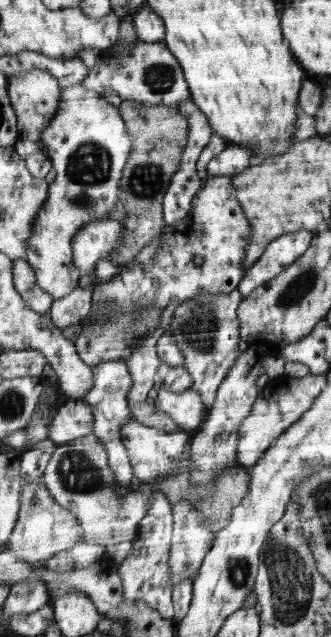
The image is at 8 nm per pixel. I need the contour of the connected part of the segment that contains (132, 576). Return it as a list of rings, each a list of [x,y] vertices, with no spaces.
[[[158,492],[153,495],[153,504],[148,510],[148,515],[141,521],[137,529],[137,536],[132,542],[132,550],[125,558],[124,563],[117,567],[118,574],[122,576],[122,596],[131,601],[143,601],[154,611],[167,620],[173,617],[172,572],[170,572],[168,559],[170,559],[170,545],[173,532],[173,509],[167,495]]]

